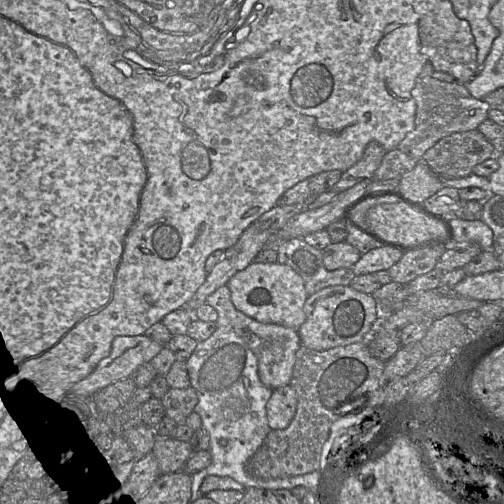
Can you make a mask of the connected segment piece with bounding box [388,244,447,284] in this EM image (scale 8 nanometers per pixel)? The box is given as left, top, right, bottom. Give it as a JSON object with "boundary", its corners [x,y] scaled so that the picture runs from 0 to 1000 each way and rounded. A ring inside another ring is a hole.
{"boundary":[[[863,486],[800,502],[798,512],[770,538],[784,560],[812,563],[825,550],[859,536],[887,488]]]}

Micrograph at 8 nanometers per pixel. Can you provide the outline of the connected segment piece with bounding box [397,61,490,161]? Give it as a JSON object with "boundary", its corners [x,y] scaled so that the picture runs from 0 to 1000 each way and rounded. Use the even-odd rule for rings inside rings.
{"boundary":[[[847,121],[815,181],[825,200],[823,252],[792,284],[794,298],[835,319],[843,302],[873,276],[905,262],[942,258],[968,234],[972,208],[944,196],[911,163],[885,163],[859,153],[861,133]]]}

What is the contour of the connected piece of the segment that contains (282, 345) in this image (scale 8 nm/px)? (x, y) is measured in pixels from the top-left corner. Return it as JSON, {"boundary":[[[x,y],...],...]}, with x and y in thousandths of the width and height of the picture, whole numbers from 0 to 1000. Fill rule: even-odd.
{"boundary":[[[444,565],[413,587],[409,601],[433,619],[431,649],[478,669],[506,702],[512,716],[512,742],[532,770],[573,764],[585,722],[587,700],[597,687],[589,655],[542,641],[520,641],[468,613],[458,593],[458,577]]]}

